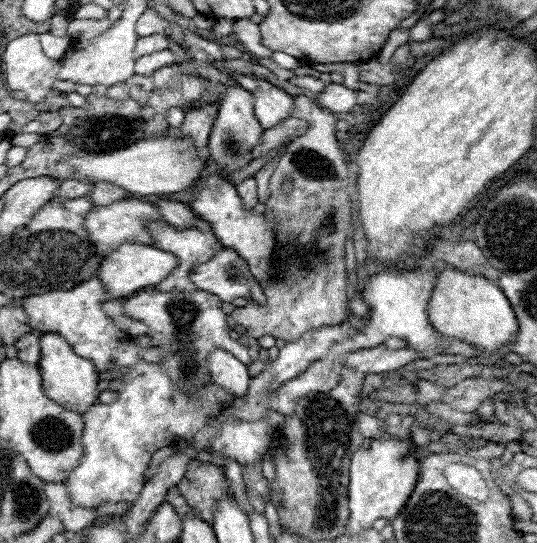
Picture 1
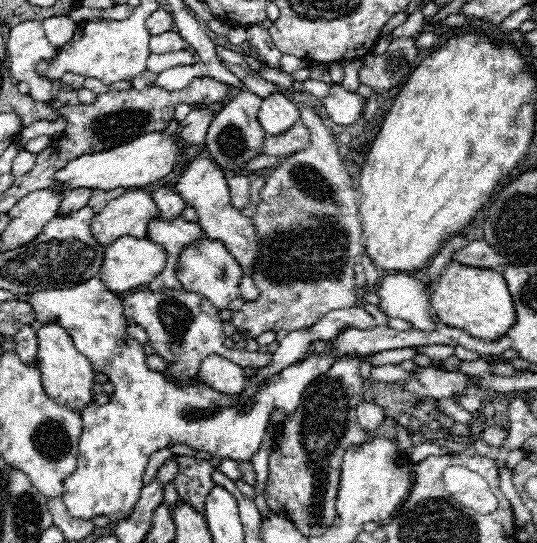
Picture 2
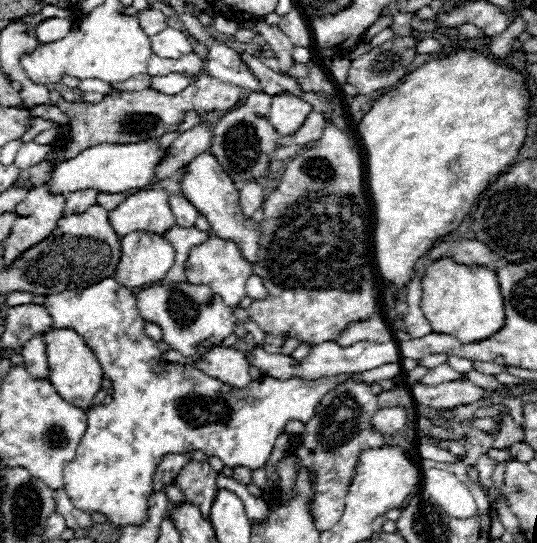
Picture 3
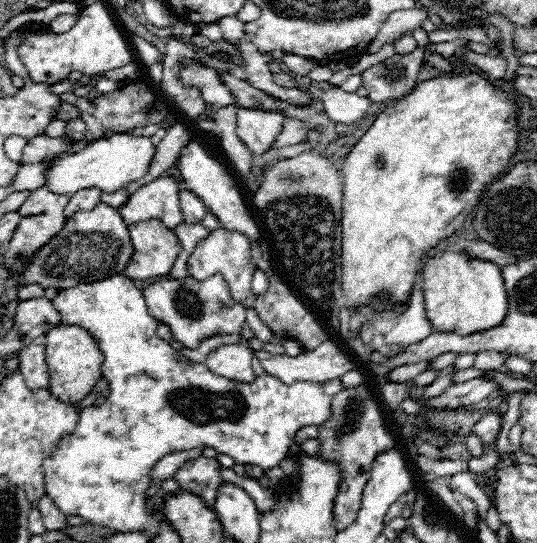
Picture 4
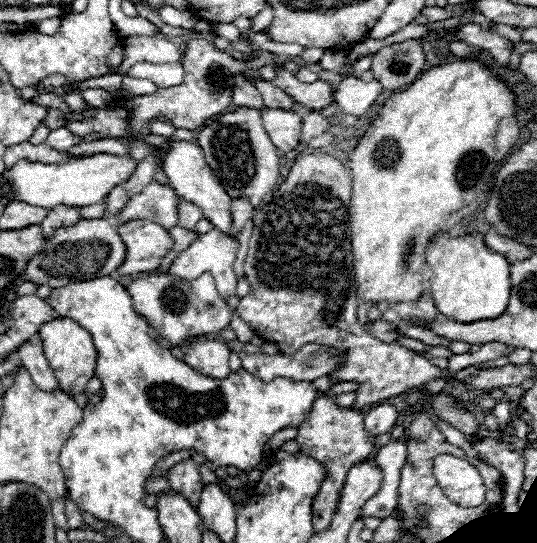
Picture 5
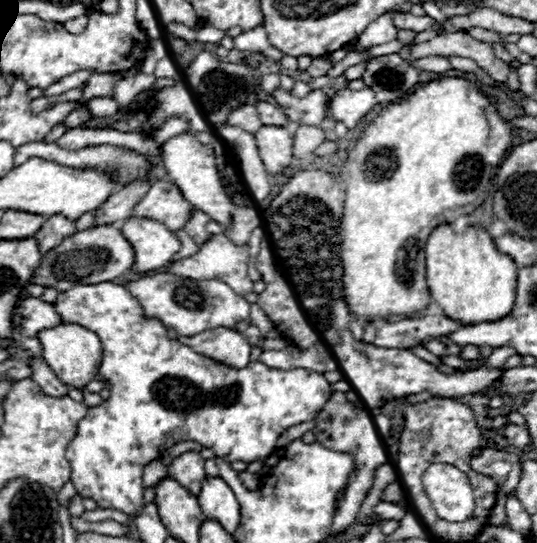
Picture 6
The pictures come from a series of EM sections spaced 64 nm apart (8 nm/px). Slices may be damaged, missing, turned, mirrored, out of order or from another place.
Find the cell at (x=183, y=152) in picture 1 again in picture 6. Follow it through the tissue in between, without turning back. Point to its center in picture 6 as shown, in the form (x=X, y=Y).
(x=41, y=187)

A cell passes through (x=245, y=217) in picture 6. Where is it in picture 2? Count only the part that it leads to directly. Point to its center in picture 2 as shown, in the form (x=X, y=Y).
(x=240, y=186)

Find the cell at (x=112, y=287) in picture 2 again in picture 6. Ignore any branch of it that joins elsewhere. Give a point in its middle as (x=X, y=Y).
(x=156, y=246)

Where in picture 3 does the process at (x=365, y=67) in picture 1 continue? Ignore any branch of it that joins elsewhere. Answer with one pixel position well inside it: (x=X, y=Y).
(x=385, y=67)

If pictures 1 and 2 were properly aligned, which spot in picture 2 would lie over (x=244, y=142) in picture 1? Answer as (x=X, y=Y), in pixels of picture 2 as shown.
(x=243, y=140)

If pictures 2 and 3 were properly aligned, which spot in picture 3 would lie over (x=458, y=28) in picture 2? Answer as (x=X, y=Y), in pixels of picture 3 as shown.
(x=458, y=36)

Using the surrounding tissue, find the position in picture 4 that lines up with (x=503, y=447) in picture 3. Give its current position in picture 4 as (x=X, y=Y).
(x=497, y=451)

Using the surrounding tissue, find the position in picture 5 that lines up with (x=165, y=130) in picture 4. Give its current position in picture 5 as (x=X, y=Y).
(x=152, y=146)

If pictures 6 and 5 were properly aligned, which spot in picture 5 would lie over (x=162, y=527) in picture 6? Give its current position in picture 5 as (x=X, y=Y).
(x=160, y=533)

